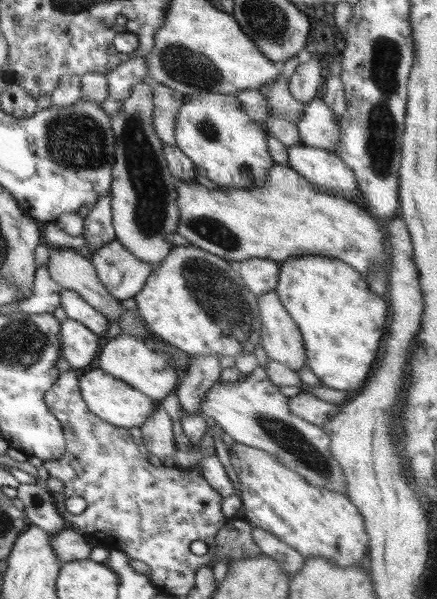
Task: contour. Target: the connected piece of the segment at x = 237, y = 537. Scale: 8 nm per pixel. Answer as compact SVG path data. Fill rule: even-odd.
M242 515L230 519L216 535L217 553L214 561L228 556L230 560L243 556L259 556L263 551L253 543L253 526Z

